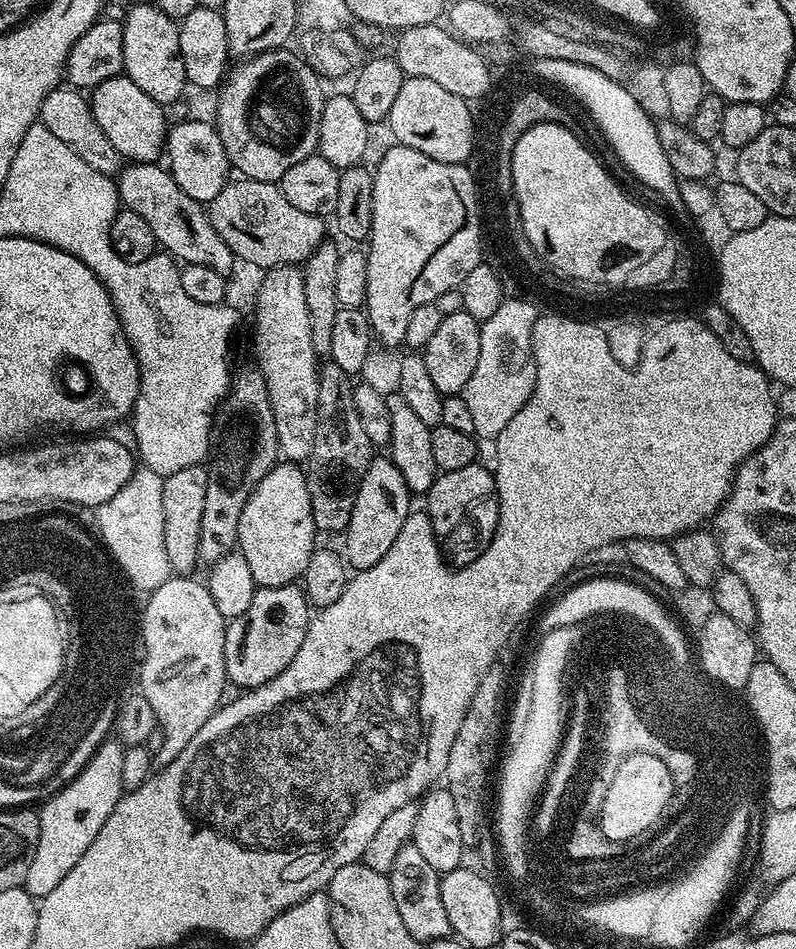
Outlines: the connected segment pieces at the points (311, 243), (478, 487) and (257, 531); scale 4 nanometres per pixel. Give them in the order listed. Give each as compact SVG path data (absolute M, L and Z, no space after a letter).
M232 178L225 183L214 199L207 201L210 226L218 230L218 238L230 246L237 261L245 260L261 270L280 265L303 265L318 245L325 243L325 217L306 214L298 206L286 202L279 183L247 178Z
M477 462L462 466L462 470L440 472L432 488L426 493L426 511L432 520L436 539L449 561L463 566L473 564L487 548L496 533L496 523L500 517L500 496L498 480Z
M278 462L250 494L242 510L242 518L238 522L238 551L244 555L246 563L250 565L250 574L254 574L254 582L257 586L269 588L299 581L306 570L306 562L310 562L310 554L317 547L316 537L318 531L314 514L311 513L305 469L299 463Z

